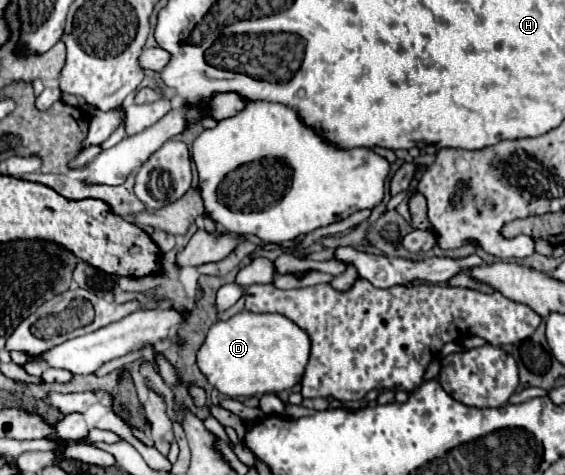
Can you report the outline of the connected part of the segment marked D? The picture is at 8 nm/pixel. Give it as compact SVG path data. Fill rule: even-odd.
M242 310L226 322L216 322L208 334L204 344L198 350L198 368L206 376L206 380L224 396L262 396L262 394L278 394L282 390L292 390L294 384L300 382L304 368L310 356L310 338L298 328L292 320L282 314L254 314Z

